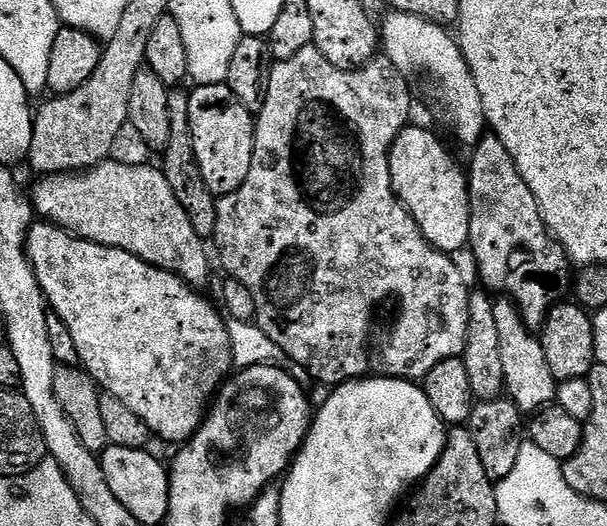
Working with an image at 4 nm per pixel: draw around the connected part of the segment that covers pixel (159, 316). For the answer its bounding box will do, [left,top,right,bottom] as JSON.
[28,222,236,446]

